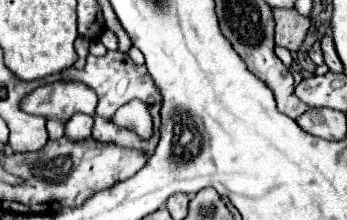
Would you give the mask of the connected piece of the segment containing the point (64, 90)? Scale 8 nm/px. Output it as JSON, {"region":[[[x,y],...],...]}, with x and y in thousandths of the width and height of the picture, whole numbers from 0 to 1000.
{"region":[[[153,373],[112,391],[61,464],[61,491],[72,509],[124,536],[153,536],[170,555],[193,555],[222,509],[268,527],[274,482],[280,482],[274,418],[245,382],[216,373]]]}

